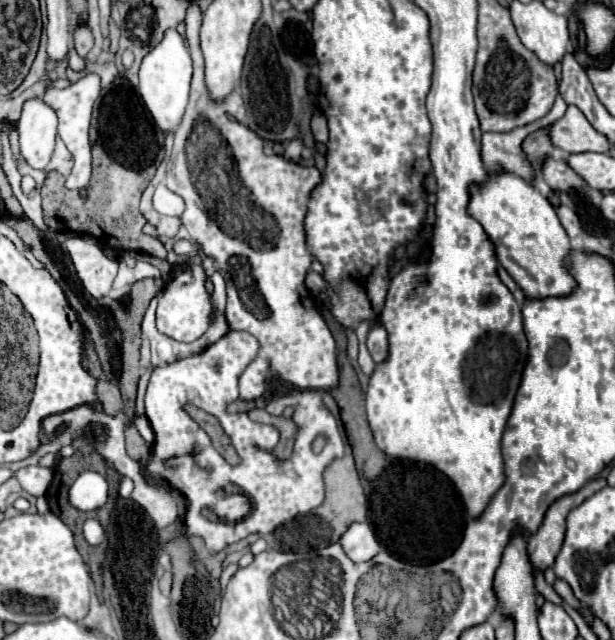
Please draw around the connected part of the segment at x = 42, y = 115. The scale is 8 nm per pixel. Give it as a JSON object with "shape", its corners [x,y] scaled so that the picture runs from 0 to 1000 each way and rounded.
{"shape":[[[52,152],[36,167],[36,183],[29,189],[33,208],[33,239],[36,248],[52,264],[75,264],[91,217],[91,180],[68,161],[65,152]]]}

